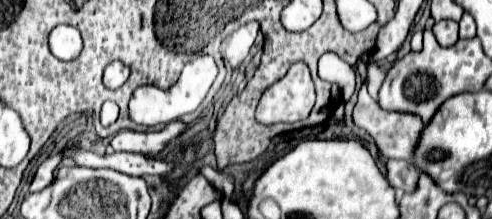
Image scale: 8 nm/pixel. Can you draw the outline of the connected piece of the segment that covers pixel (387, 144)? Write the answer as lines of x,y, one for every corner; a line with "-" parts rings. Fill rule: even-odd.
365,81
359,89
359,101
353,109
353,123
361,129
365,129
377,143
377,149
383,157
387,159
407,159
411,165
415,163
415,149
419,145
419,139
421,139
421,131
423,131
423,123
419,117
413,117
413,115
407,115
407,113
389,113
385,109
381,109
373,99
371,95
367,93
367,82

